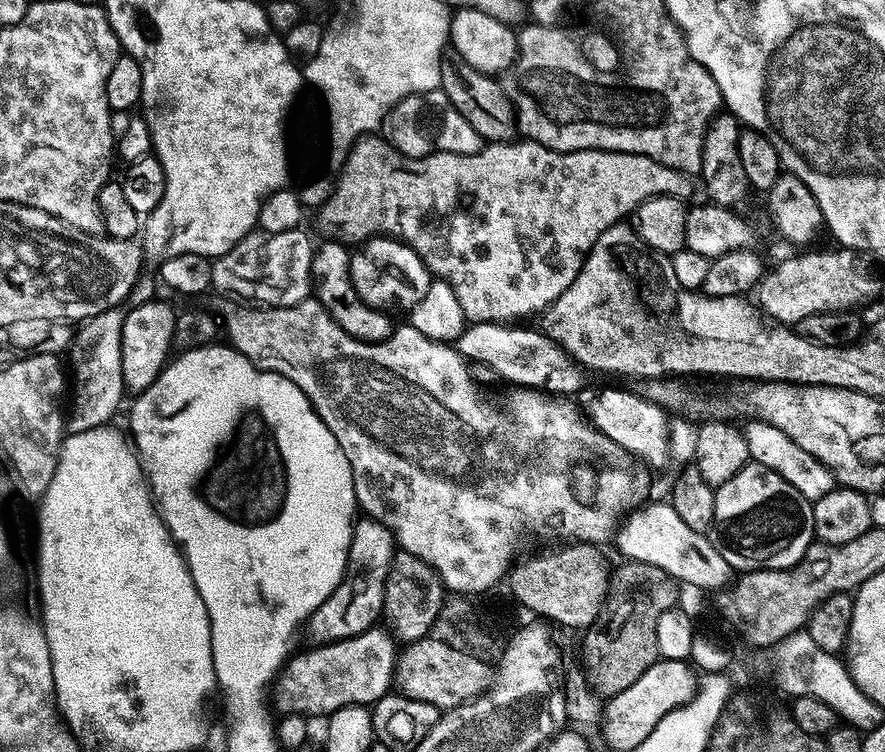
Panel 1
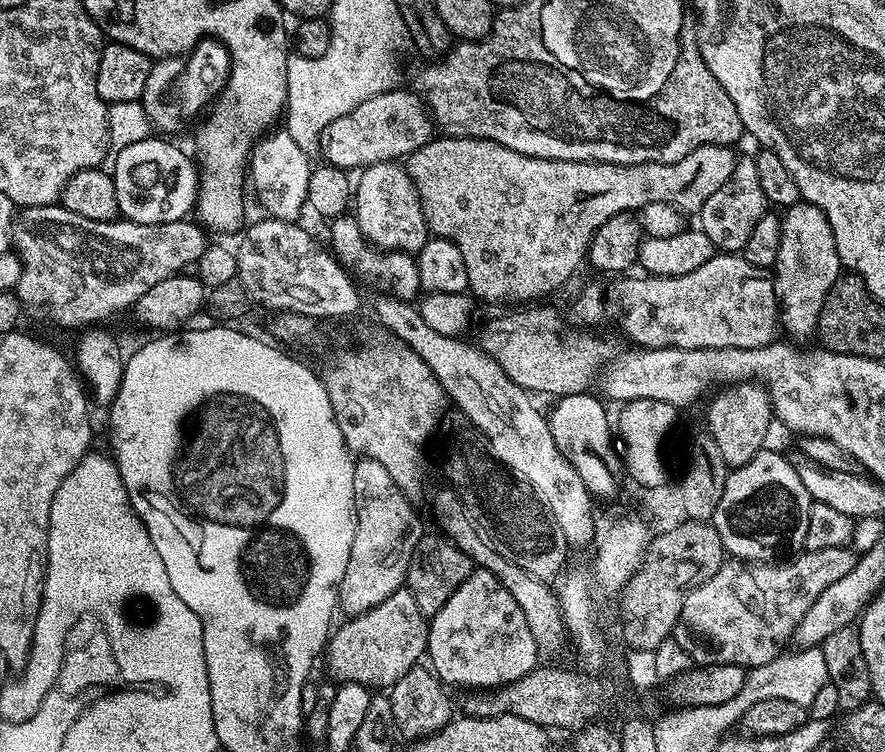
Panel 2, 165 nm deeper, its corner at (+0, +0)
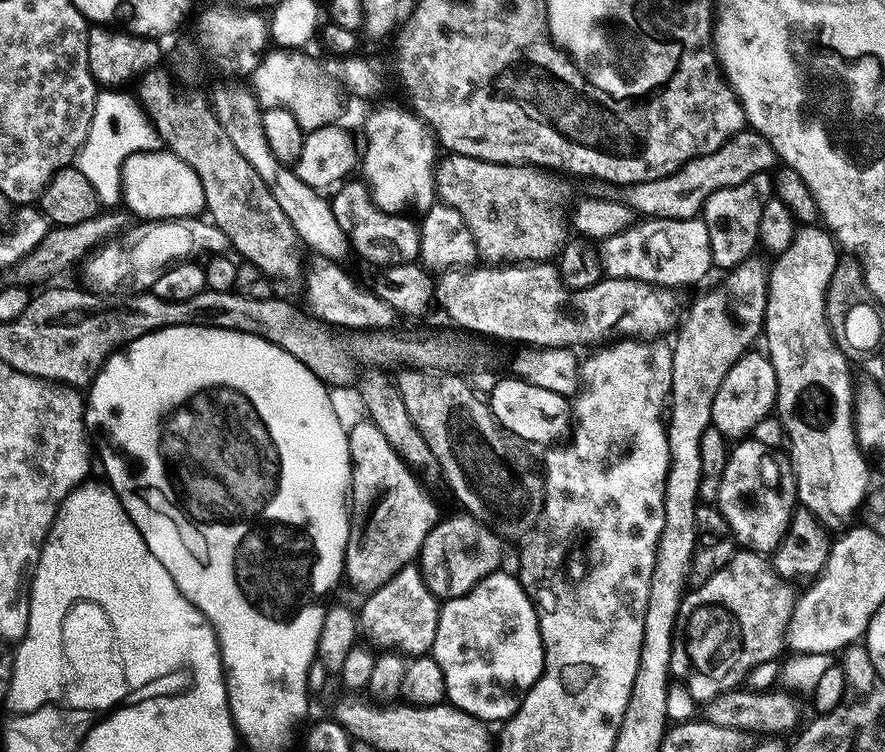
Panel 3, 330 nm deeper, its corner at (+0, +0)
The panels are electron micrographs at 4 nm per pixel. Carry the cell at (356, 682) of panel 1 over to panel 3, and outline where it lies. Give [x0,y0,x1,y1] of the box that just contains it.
[358,566,441,658]

